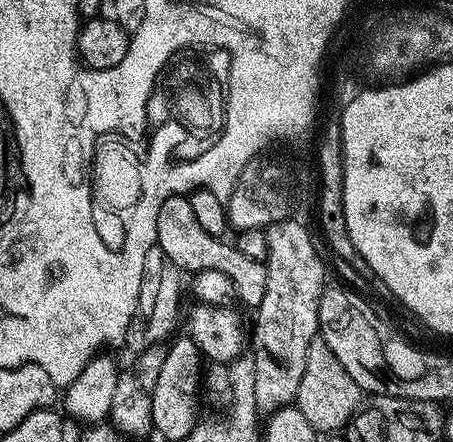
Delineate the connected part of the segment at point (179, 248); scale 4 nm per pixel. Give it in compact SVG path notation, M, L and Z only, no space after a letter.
M187 195L171 196L162 202L158 210L158 222L156 223L156 242L170 262L184 274L195 274L202 270L218 270L226 274L234 290L237 301L245 304L249 310L259 308L262 302L262 294L266 294L266 270L267 263L263 260L251 260L236 249L235 243L227 239L207 233L198 222L193 207Z

